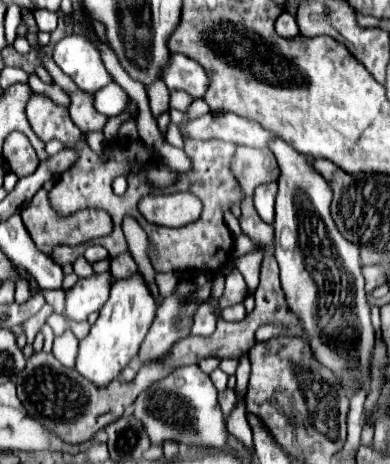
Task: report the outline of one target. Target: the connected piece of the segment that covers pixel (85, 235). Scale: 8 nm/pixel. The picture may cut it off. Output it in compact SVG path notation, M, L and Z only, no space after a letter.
M40 190L36 192L36 196L30 200L30 204L20 212L22 220L24 220L24 226L28 228L34 244L38 246L38 250L42 250L44 254L50 254L52 248L56 244L68 244L68 246L76 246L76 244L82 244L82 242L88 242L88 240L94 240L94 238L100 238L100 236L106 236L110 230L112 230L112 220L106 212L100 212L100 210L94 210L94 208L88 208L88 210L80 210L68 218L60 218L52 212L52 206L48 204L48 192L46 190Z

